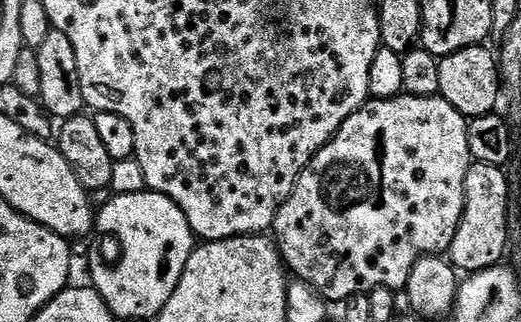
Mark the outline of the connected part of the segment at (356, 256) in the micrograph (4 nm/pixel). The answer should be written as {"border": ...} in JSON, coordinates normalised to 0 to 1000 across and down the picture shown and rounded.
{"border":[[[770,295],[750,301],[739,314],[708,311],[706,323],[697,326],[603,481],[603,494],[591,516],[599,531],[595,568],[580,575],[583,581],[583,618],[599,630],[572,630],[572,578],[549,618],[545,640],[530,658],[530,696],[526,702],[528,745],[534,752],[534,770],[549,814],[551,832],[568,845],[566,857],[605,898],[616,922],[631,938],[660,941],[670,922],[683,919],[689,910],[712,913],[716,904],[747,901],[766,904],[781,888],[787,866],[787,842],[795,817],[814,795],[839,795],[858,783],[864,755],[869,752],[871,730],[877,724],[879,693],[893,655],[893,556],[894,531],[906,503],[900,469],[900,379],[894,363],[885,357],[875,332],[862,320],[852,301],[843,295],[795,298]]]}

